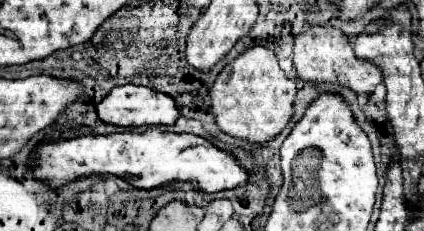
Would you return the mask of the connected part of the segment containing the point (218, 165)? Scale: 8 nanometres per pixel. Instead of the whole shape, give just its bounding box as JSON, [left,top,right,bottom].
[30,129,248,193]

